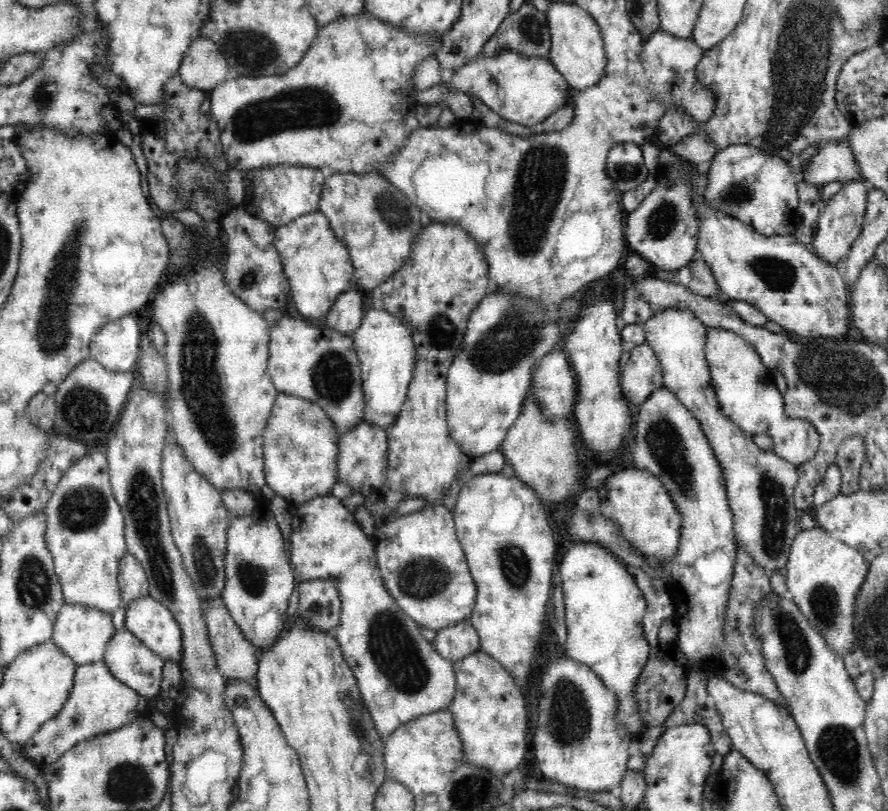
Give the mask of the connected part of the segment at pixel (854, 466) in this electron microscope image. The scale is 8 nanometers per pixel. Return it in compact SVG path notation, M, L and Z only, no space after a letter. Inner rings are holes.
M857 434L846 438L838 448L836 465L842 473L841 493L850 495L860 490L860 471L865 459L866 440Z

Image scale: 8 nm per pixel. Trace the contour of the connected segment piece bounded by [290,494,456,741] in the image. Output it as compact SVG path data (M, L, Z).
M329 494L317 497L307 504L297 506L296 518L292 523L290 564L295 580L302 582L318 578L334 580L340 593L341 618L339 626L332 630L344 661L356 674L362 700L368 706L368 713L374 719L376 731L386 741L400 725L413 718L441 711L453 702L456 688L453 662L442 658L421 633L420 626L408 617L396 599L387 591L381 572L377 567L377 544L355 521L354 514L344 506L346 501Z

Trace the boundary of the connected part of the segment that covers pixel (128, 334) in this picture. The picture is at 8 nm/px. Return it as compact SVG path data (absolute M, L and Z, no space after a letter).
M128 313L102 325L90 341L89 358L114 372L133 371L140 348L136 320L134 313Z

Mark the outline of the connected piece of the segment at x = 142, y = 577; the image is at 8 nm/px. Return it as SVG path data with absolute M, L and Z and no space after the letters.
M127 553L119 562L118 582L121 590L121 606L137 598L149 596L149 582L142 565Z

